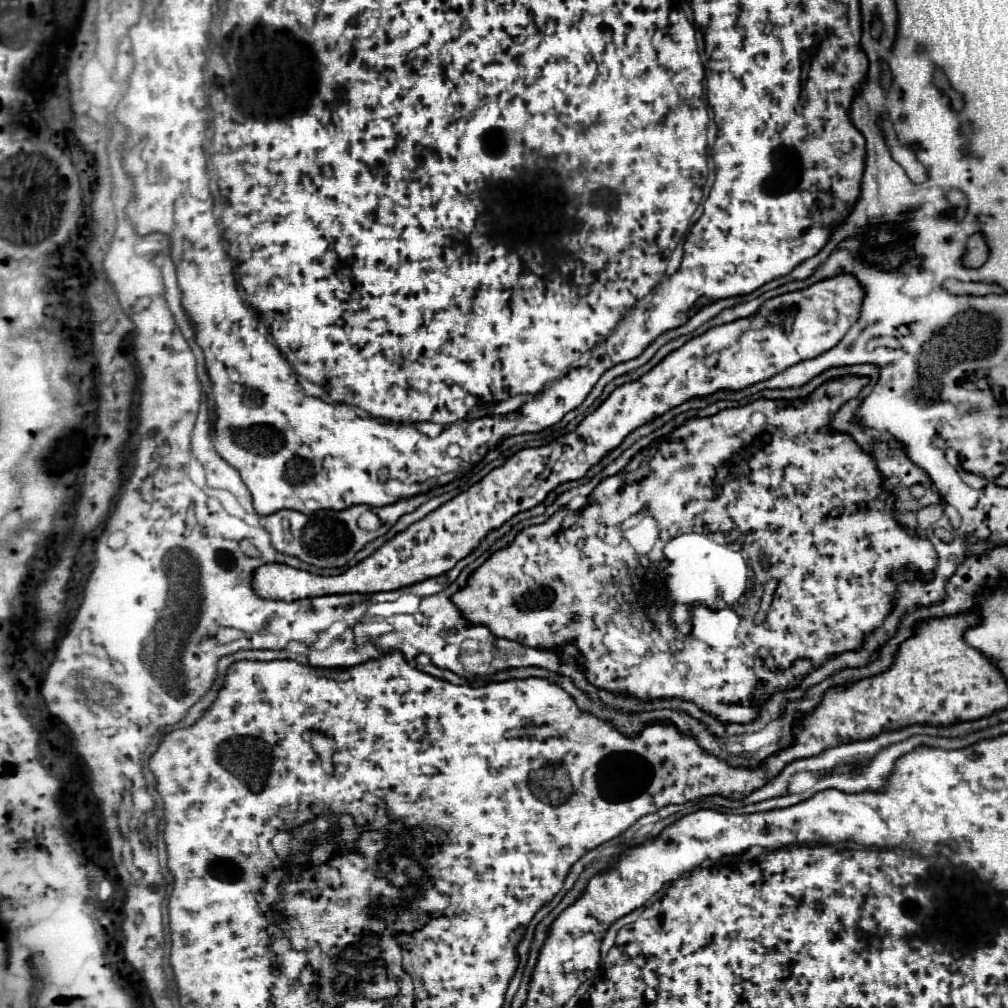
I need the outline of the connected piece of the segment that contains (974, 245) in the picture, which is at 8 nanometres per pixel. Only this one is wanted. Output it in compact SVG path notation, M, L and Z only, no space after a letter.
M973 235L973 237L969 237L967 251L961 257L961 263L965 267L975 269L975 267L981 267L987 261L987 255L989 255L989 249L987 249L987 245L983 241L983 235Z

